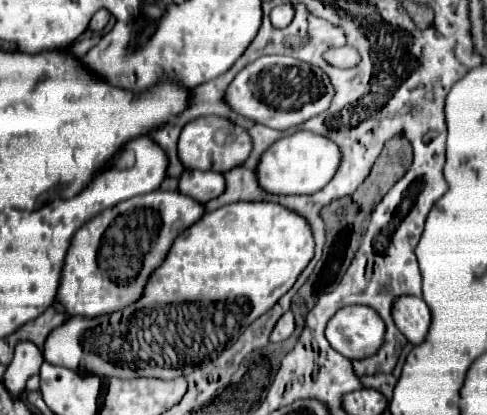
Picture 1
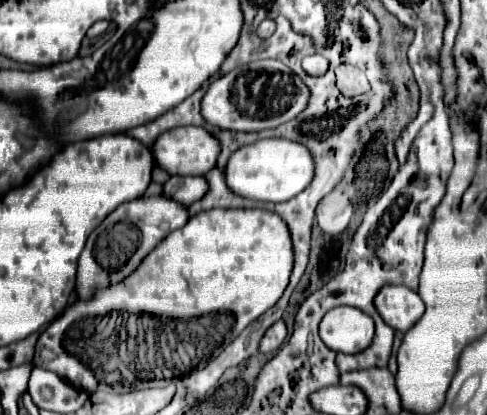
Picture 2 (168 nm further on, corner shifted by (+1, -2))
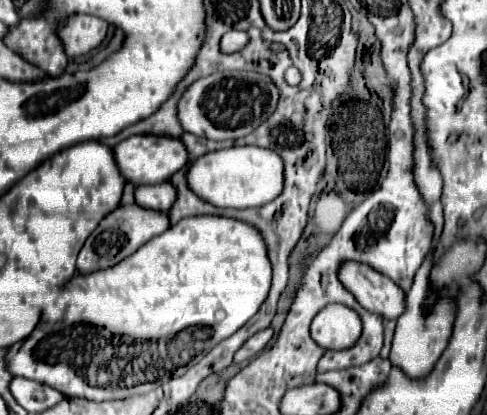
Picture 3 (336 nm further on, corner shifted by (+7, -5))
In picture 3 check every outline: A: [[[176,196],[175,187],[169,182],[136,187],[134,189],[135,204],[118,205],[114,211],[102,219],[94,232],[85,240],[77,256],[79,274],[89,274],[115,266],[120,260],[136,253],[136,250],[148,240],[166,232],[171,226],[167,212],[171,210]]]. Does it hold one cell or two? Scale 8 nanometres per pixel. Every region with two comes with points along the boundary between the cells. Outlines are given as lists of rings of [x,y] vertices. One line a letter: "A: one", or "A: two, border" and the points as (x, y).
A: two, border (135, 203), (151, 209), (166, 213)

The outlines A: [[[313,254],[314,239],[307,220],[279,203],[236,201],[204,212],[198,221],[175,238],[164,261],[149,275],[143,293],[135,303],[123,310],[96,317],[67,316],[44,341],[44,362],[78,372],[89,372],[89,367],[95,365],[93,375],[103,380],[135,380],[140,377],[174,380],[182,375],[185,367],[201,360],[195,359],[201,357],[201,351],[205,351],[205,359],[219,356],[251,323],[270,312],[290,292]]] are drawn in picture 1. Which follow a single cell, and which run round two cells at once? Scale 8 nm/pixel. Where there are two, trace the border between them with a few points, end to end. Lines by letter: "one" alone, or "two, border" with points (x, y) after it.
A: one

